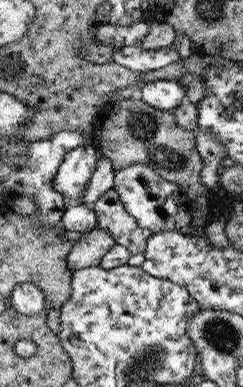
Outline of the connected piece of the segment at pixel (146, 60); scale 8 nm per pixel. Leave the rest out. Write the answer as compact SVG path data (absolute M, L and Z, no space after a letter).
M128 45L117 47L113 52L112 61L131 71L149 72L180 62L181 57L173 46L157 50L143 50L140 46Z

